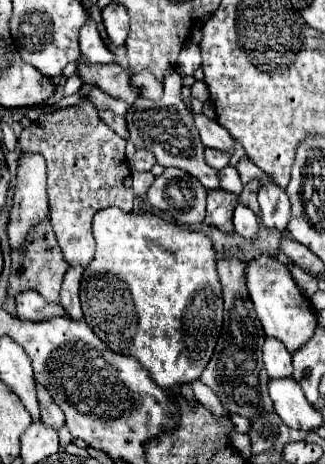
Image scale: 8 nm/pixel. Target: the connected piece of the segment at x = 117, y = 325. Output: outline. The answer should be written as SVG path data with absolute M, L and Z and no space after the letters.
M105 207L95 213L93 235L97 241L97 251L81 277L81 307L83 307L85 323L93 329L93 333L99 339L103 339L107 343L109 349L113 349L115 353L133 355L143 365L143 369L149 371L149 375L161 389L177 389L183 383L191 383L191 381L199 379L199 375L203 373L205 365L209 363L209 359L213 355L213 349L215 349L215 343L217 343L217 337L219 337L221 325L223 325L223 293L221 293L221 285L219 285L219 277L217 277L217 269L215 269L217 253L211 245L211 239L201 231L183 229L183 227L169 223L153 213L125 213L119 207Z

